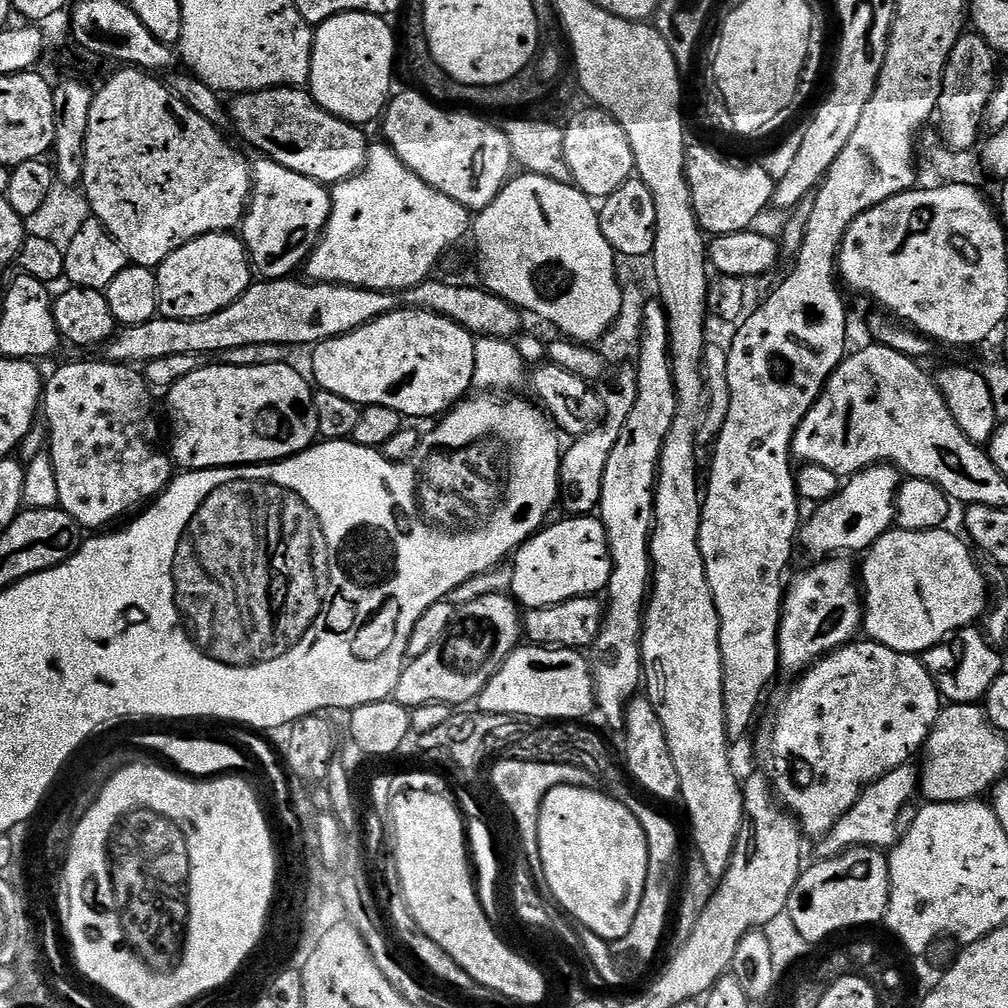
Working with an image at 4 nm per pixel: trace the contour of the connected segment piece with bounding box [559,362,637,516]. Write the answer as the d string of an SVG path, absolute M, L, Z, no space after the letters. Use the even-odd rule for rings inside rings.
M621 363L611 382L597 387L599 398L603 404L604 419L597 428L591 428L586 434L575 437L572 444L563 449L560 458L560 499L565 513L572 516L586 516L595 513L600 506L602 494L602 474L606 474L606 462L610 450L614 450L614 442L618 442L618 434L622 434L622 426L626 426L626 418L630 418L630 410L634 410L637 401L637 370L633 363Z

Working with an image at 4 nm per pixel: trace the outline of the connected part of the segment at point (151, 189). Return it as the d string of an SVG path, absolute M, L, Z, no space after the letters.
M124 66L116 71L120 72L114 73L101 88L97 87L92 97L90 122L86 126L86 142L84 143L85 166L82 192L87 197L91 215L100 220L102 226L106 226L106 230L116 239L118 246L122 246L129 261L135 267L155 270L167 256L174 254L174 250L186 246L186 242L211 232L232 232L241 227L252 194L252 170L249 157L244 157L234 145L227 144L224 141L225 133L221 129L215 128L210 122L206 122L206 118L202 118L202 114L190 110L183 104L172 93L171 87L165 81L164 84L160 81L163 79L131 66Z

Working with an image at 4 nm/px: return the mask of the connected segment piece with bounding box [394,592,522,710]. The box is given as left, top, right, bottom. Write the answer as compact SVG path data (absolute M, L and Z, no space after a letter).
M486 594L484 598L459 605L444 639L435 648L426 650L422 658L405 663L394 699L409 710L423 704L471 705L468 703L479 697L480 691L521 640L522 612L511 595Z

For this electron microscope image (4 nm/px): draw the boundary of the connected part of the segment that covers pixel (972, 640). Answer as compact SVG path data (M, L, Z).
M969 626L959 628L948 639L926 649L922 659L930 678L948 704L975 704L983 701L984 695L1001 674L1000 656L995 651L999 652L979 627Z

